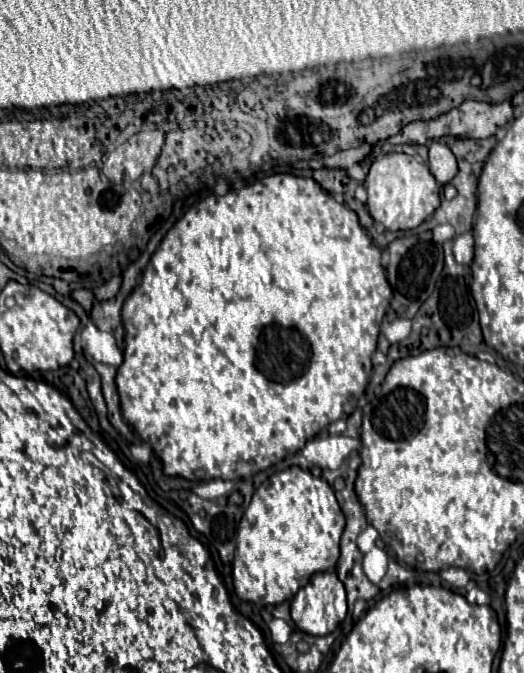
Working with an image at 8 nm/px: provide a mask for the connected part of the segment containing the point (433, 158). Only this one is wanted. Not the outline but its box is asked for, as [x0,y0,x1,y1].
[429,141,457,185]

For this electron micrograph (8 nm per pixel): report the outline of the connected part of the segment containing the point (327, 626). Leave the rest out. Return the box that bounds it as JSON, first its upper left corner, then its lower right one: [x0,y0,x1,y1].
[291,573,348,635]

